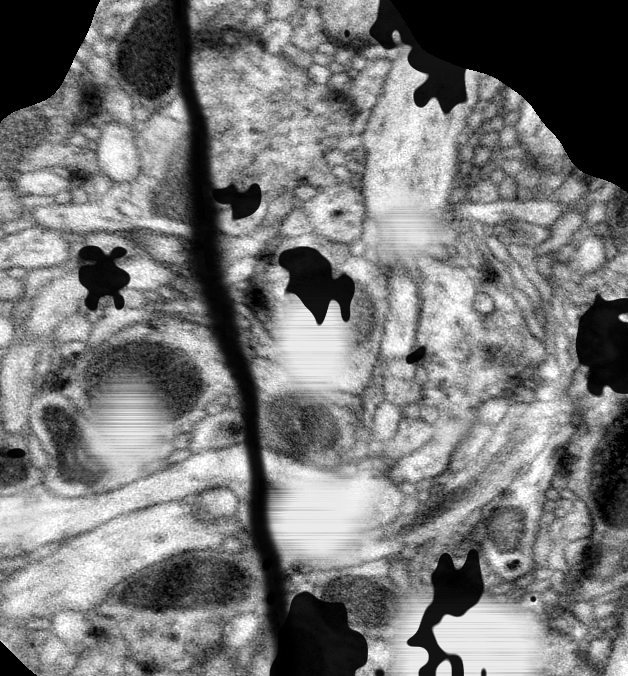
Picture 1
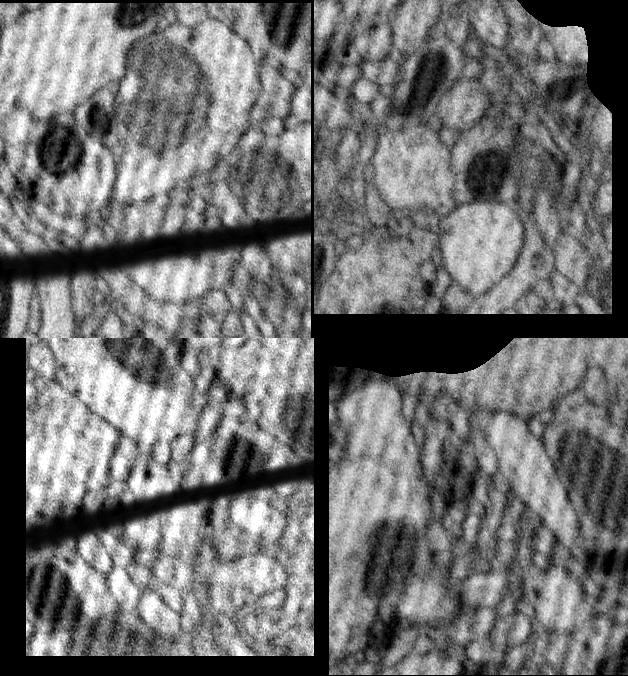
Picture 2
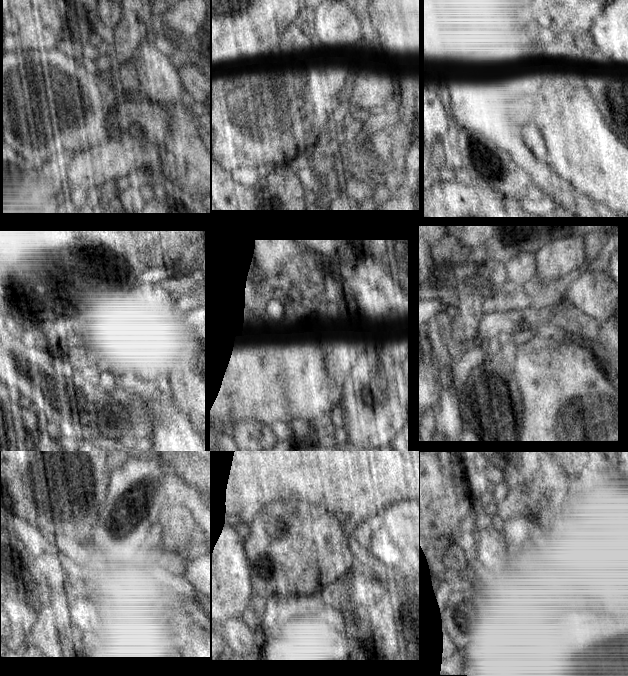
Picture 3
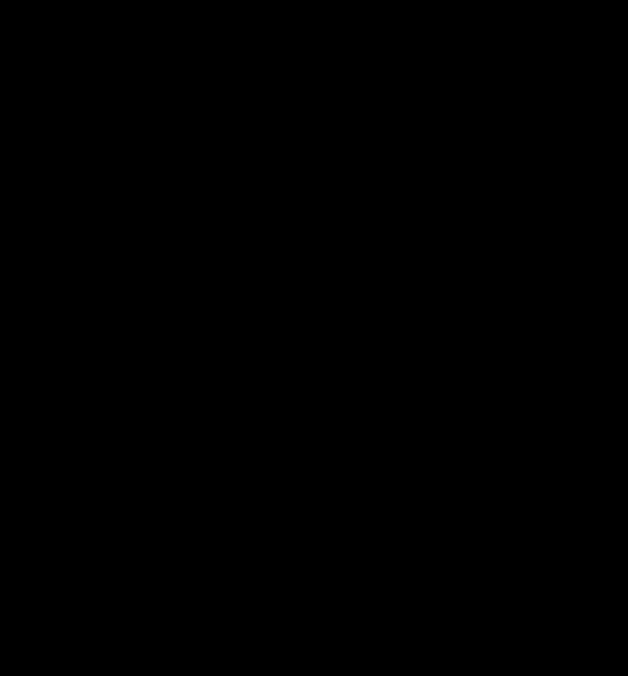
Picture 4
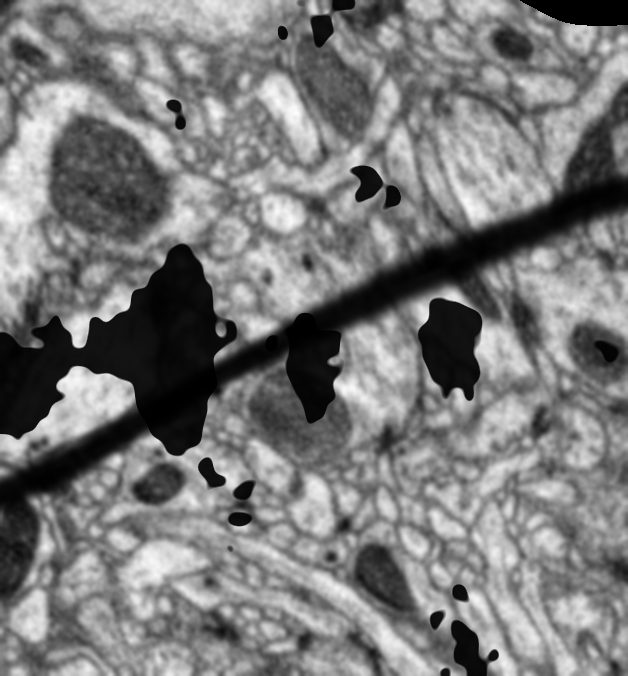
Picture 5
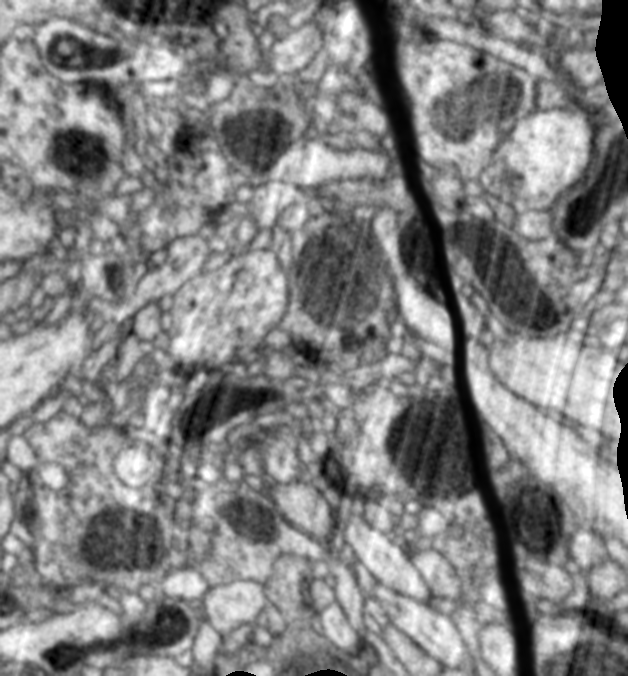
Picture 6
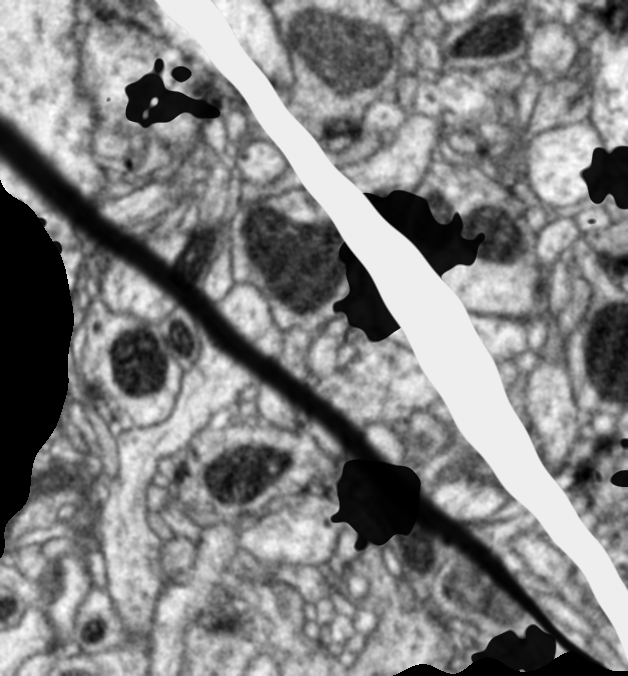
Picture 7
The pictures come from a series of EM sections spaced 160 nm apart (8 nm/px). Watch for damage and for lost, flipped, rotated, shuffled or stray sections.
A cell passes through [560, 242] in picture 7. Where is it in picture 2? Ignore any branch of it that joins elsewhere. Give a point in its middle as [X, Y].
[535, 263]

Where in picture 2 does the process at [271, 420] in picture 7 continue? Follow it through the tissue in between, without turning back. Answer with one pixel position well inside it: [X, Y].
[232, 217]

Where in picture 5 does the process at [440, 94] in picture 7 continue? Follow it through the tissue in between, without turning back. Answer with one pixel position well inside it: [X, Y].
[493, 178]

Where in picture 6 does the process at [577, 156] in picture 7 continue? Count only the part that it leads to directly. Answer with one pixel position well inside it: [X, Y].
[551, 151]

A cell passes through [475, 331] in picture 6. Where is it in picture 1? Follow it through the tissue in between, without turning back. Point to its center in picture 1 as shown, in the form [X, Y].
[214, 502]

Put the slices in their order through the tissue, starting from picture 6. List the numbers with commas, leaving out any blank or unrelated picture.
6, 1, 3, 5, 2, 7

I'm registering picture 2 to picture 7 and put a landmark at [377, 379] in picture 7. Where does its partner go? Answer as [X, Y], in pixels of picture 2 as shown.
[65, 440]

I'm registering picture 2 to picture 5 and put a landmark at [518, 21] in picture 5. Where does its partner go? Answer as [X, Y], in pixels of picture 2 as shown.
[452, 35]

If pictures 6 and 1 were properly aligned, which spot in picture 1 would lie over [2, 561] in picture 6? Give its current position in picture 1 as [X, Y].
[259, 14]

